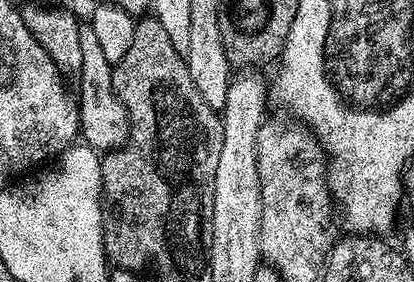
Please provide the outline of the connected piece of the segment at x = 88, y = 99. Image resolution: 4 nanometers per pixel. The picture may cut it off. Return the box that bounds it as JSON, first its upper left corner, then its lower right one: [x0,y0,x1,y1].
[76,25,130,153]

